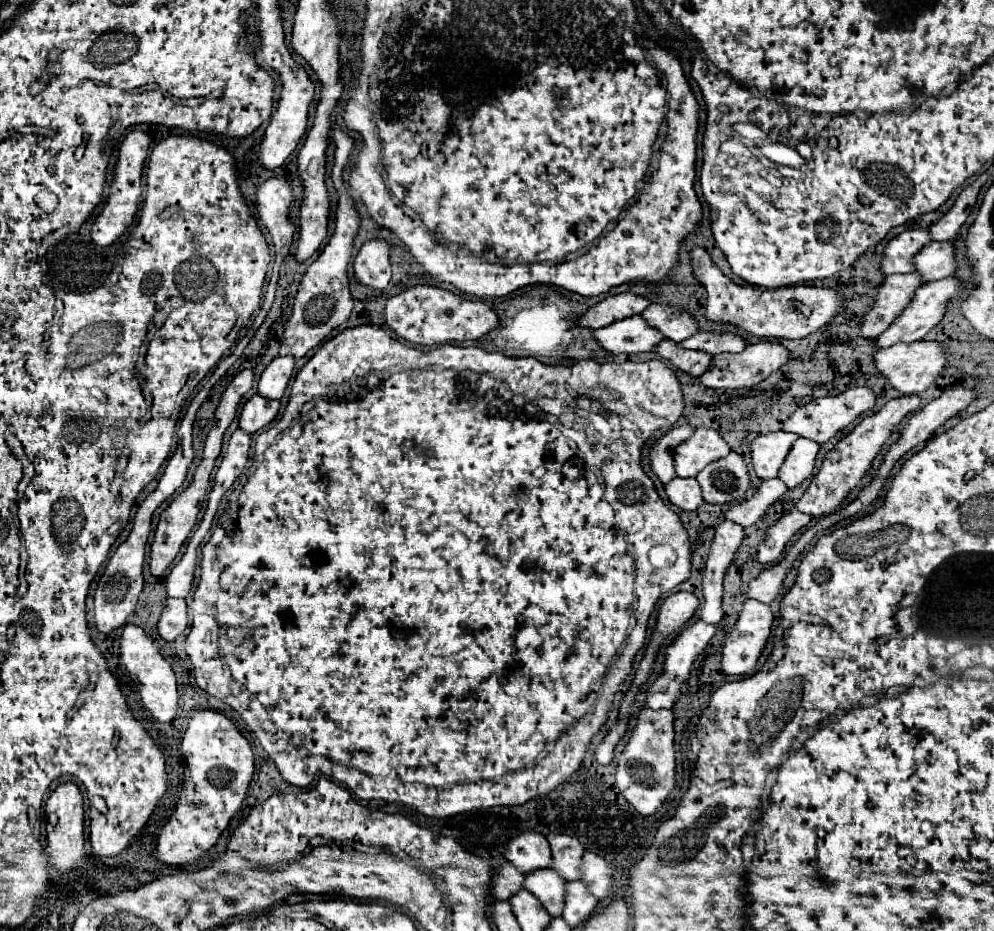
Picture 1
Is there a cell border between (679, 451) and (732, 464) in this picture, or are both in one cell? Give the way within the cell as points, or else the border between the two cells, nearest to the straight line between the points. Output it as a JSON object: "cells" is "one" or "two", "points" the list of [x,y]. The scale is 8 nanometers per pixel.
{"cells":"two","points":[[695,477],[706,466],[708,466],[708,464],[711,464],[712,462],[719,460],[720,458],[724,458],[724,456],[730,454],[731,451]]}

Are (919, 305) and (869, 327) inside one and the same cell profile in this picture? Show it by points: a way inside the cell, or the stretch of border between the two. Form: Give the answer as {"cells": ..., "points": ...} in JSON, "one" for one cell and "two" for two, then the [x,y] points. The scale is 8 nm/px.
{"cells":"two","points":[[874,339],[885,329],[888,329],[892,322],[900,316],[901,311],[908,306],[909,299],[912,299],[913,293],[923,283]]}

